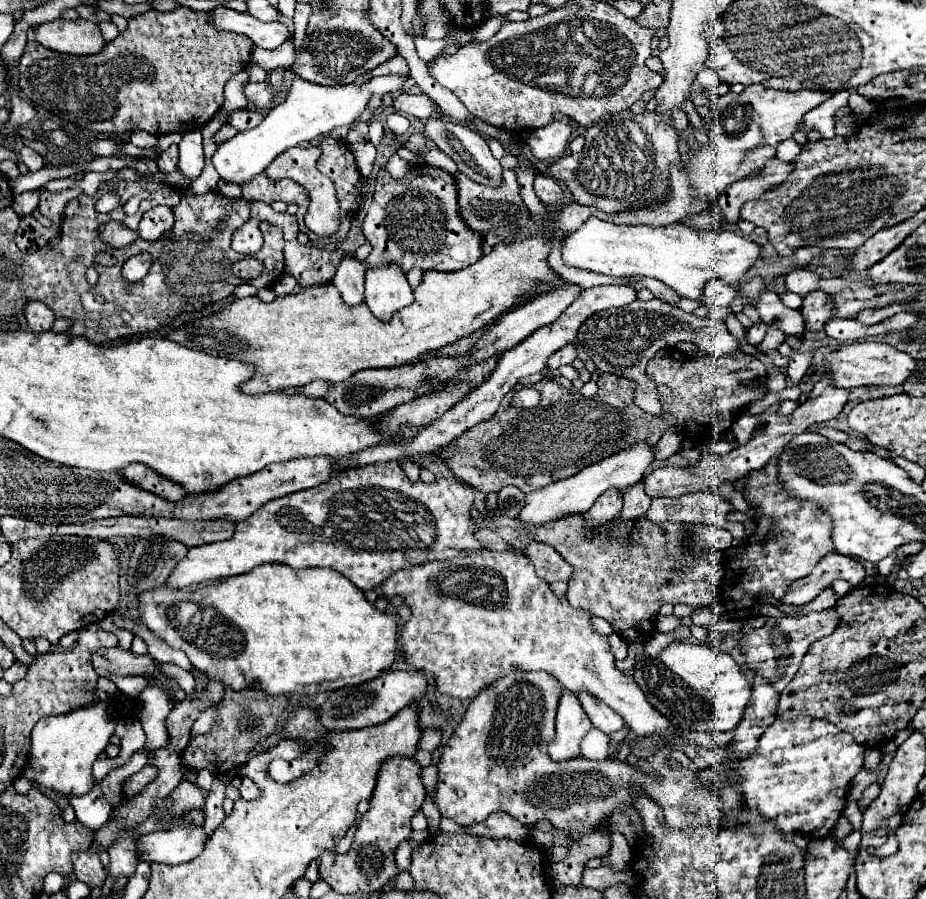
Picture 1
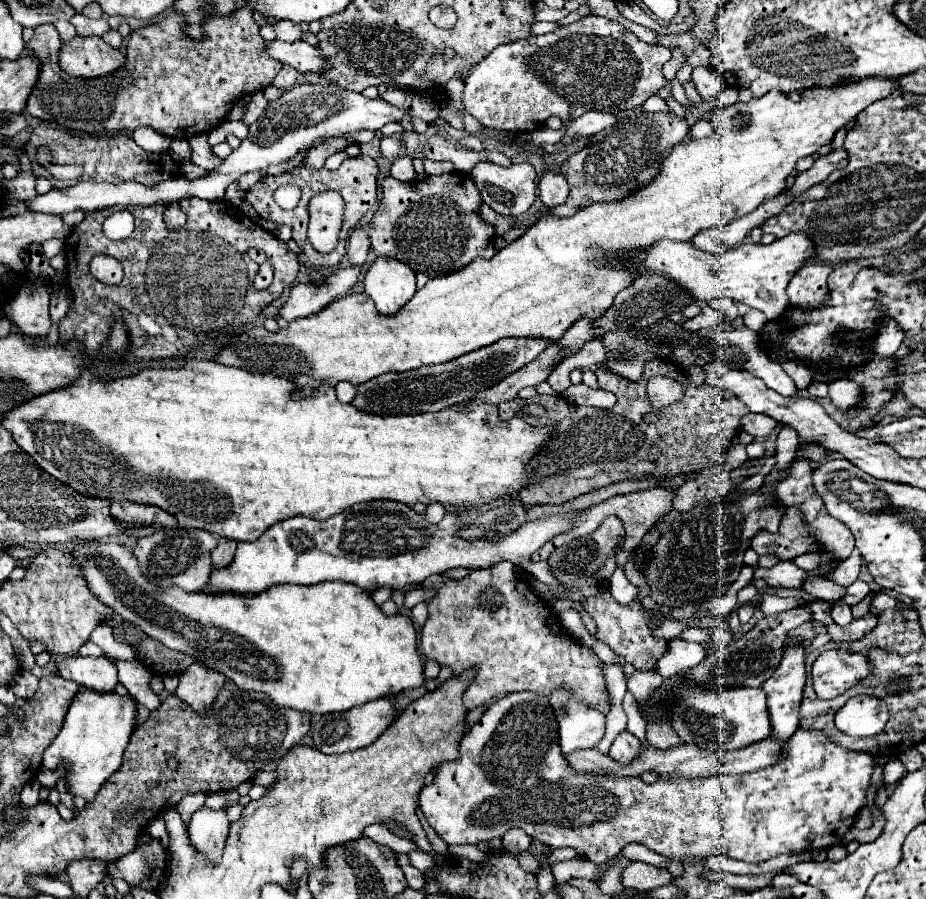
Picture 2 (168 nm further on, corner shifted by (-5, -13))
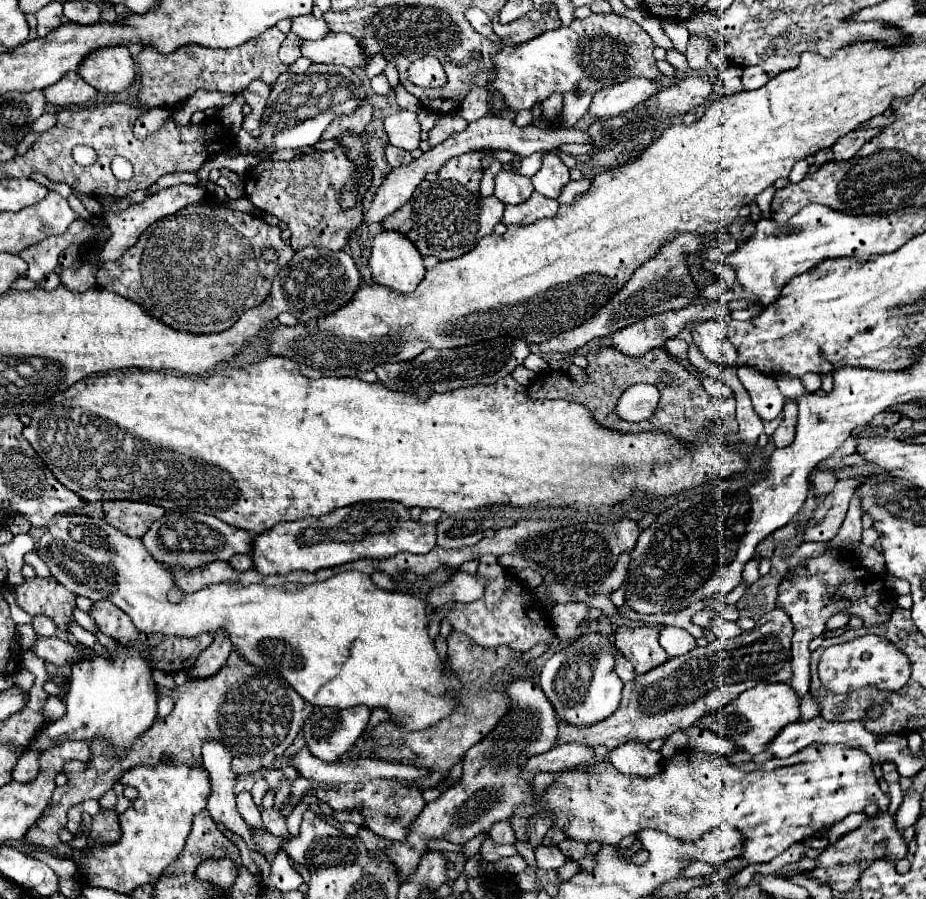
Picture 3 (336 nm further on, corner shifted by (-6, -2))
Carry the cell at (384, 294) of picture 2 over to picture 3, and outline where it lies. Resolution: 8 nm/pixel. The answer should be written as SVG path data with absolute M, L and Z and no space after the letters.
M382 231L374 237L372 251L370 251L370 269L372 269L374 281L378 285L386 285L386 287L392 287L394 291L402 291L402 293L414 291L426 273L424 257L416 249L416 245L398 231Z

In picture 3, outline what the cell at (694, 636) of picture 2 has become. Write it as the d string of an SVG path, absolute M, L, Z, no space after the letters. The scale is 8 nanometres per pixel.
M722 617L714 619L712 625L710 625L710 629L714 631L716 639L720 639L720 641L724 641L724 639L732 639L732 637L736 637L736 635L742 633L742 629L740 629L736 623L726 621L726 619L722 619Z

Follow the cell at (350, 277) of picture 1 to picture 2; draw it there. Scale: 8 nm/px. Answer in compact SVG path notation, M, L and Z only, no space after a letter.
M363 226L349 236L347 260L353 266L363 266L367 260L367 254L369 254L369 236L367 236L367 226Z

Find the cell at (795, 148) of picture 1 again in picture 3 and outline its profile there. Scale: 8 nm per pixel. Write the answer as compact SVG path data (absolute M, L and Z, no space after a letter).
M801 160L794 165L788 179L791 183L798 183L803 180L808 172L809 164L806 160Z

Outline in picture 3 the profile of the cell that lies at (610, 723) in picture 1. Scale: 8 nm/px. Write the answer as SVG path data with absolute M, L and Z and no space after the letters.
M634 741L610 751L610 763L630 777L654 777L664 767L664 759L658 751L650 751L644 743Z

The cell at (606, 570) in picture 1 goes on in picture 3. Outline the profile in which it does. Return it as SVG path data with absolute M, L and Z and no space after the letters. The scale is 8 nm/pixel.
M646 625L636 629L620 627L616 631L616 647L634 665L636 675L648 673L668 659L666 651L658 643L658 629Z

